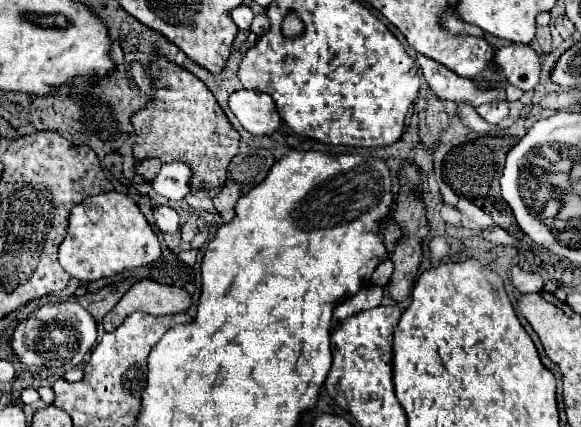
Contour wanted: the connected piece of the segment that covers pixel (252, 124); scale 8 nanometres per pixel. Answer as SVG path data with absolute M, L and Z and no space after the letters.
M241 88L229 98L229 108L253 136L269 136L281 128L281 116L267 94Z

